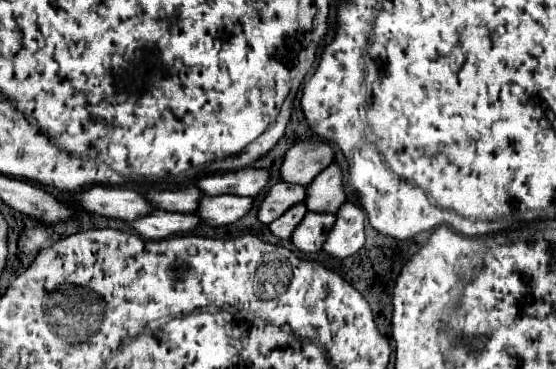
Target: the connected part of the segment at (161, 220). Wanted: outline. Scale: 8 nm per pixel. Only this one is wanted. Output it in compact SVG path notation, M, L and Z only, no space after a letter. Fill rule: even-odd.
M152 211L144 217L138 217L130 223L130 227L144 239L164 239L168 235L180 235L192 231L200 223L198 217L192 213L166 213L166 211Z

